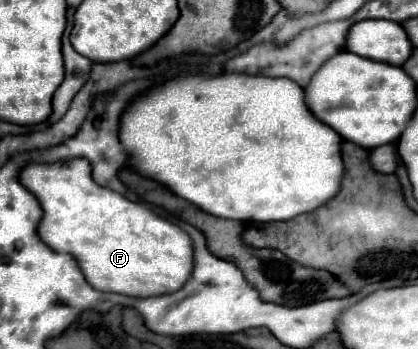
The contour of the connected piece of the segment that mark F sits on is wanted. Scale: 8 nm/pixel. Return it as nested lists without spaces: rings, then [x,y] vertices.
[[[69,158],[53,164],[29,162],[21,168],[19,182],[31,190],[43,208],[43,218],[37,226],[39,238],[55,252],[71,254],[85,280],[99,292],[115,292],[133,298],[149,298],[175,292],[191,276],[191,238],[179,226],[153,214],[147,206],[131,202],[121,194],[99,186],[91,178],[91,164],[85,158]]]

